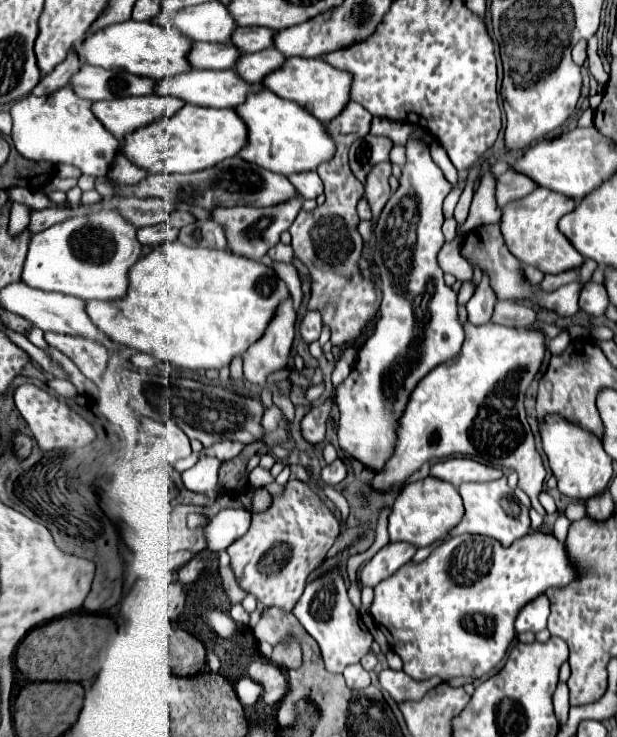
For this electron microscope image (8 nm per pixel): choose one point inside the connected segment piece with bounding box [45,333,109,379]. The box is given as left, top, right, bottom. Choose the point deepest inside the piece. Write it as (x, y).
(91, 357)

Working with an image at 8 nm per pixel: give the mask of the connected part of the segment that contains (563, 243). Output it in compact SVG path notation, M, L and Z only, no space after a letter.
M543 187L535 189L523 199L507 203L503 207L501 233L509 251L525 265L533 265L543 273L557 275L567 269L579 269L579 265L583 265L583 257L573 249L571 241L567 241L563 233L559 233L559 217L563 217L563 213L569 213L575 205L577 203L571 197Z

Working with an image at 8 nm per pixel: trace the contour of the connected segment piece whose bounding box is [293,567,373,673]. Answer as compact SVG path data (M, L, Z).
M341 567L329 569L317 579L309 581L303 597L297 601L293 615L301 621L301 625L311 633L311 637L319 643L325 667L333 673L343 673L343 669L351 663L359 663L363 655L371 651L373 635L361 621L359 611L347 597L347 585Z

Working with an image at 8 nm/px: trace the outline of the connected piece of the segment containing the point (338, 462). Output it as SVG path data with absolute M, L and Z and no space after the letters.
M337 457L333 463L325 465L321 471L321 481L327 485L339 485L347 477L347 465L341 457Z

